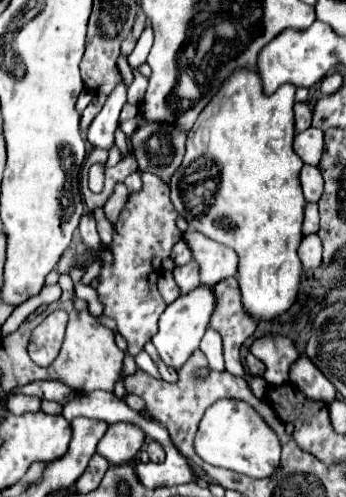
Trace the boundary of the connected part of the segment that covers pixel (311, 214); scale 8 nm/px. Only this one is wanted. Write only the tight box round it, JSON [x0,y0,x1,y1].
[303,203,319,233]

